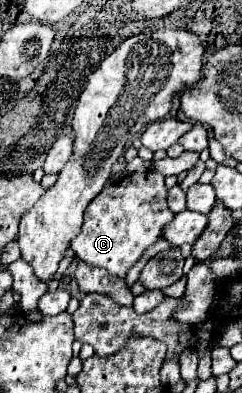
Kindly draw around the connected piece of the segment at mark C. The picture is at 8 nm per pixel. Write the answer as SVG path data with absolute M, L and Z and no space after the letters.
M154 171L132 173L132 177L124 177L118 185L106 185L104 191L88 205L82 231L70 243L72 251L88 265L108 269L108 273L124 279L140 261L144 251L162 239L164 225L174 219L164 195L164 177Z

